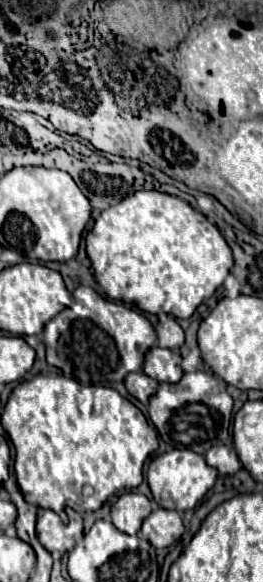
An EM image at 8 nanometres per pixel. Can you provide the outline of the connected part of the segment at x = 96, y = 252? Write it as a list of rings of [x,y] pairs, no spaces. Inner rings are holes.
[[[139,190],[119,201],[117,207],[103,211],[85,241],[95,279],[109,299],[131,303],[145,313],[165,311],[179,319],[191,317],[193,311],[223,285],[233,267],[233,255],[227,241],[203,213],[179,197],[155,190]]]

